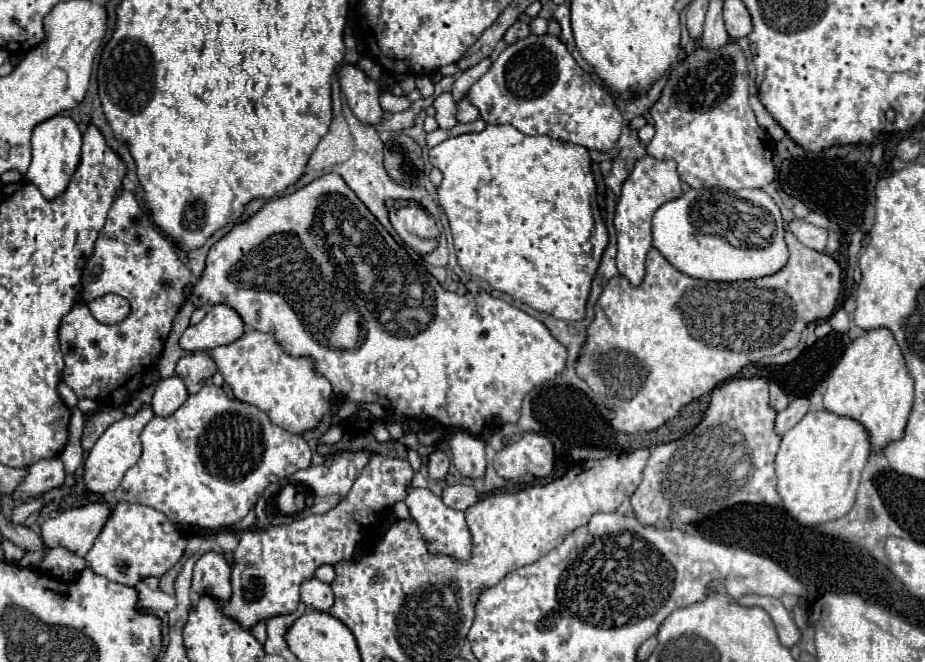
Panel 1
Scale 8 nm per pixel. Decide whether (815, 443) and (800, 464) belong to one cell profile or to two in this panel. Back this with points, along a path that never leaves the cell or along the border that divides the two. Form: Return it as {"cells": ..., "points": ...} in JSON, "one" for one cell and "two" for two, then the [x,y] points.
{"cells":"one","points":[[809,456]]}

